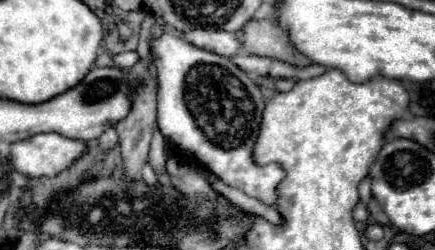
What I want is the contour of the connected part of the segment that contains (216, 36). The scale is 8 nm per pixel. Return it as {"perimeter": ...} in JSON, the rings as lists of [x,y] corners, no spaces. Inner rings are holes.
{"perimeter":[[[195,28],[193,32],[183,32],[181,34],[187,42],[191,42],[193,46],[207,50],[207,52],[215,52],[219,56],[235,56],[239,54],[239,42],[237,42],[237,34],[225,32],[225,30],[217,30],[217,28]]]}

